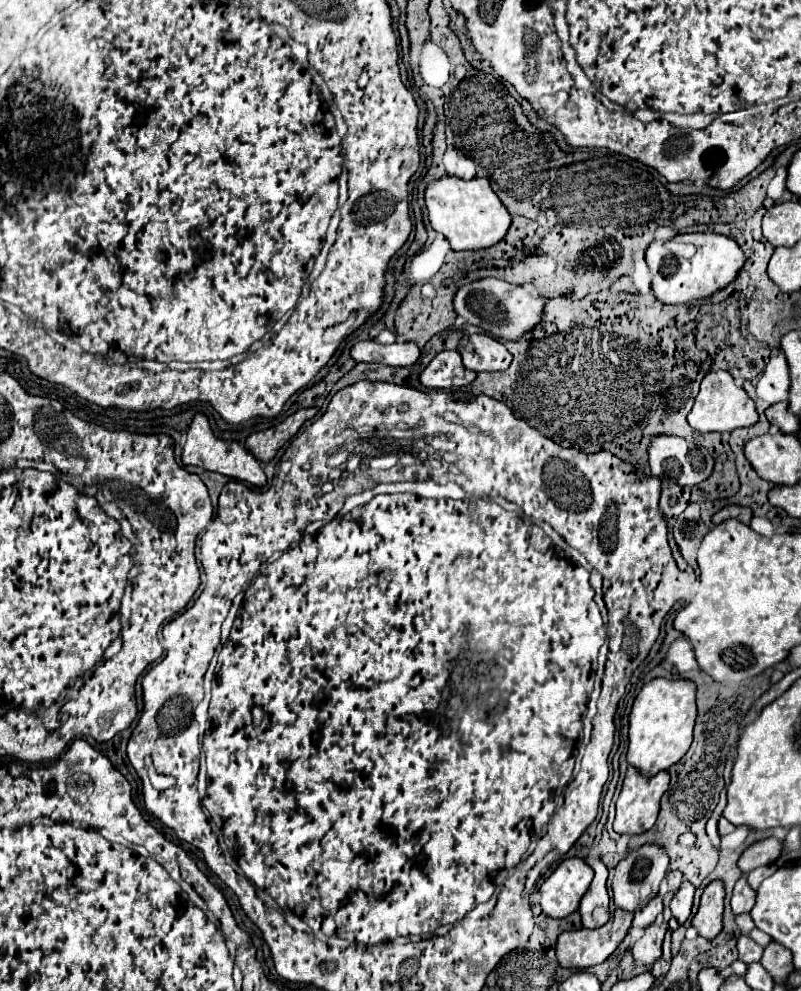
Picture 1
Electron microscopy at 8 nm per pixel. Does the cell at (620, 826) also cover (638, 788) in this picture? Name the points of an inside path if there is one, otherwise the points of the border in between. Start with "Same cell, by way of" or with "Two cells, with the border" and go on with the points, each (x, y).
Same cell, by way of (623, 805)

